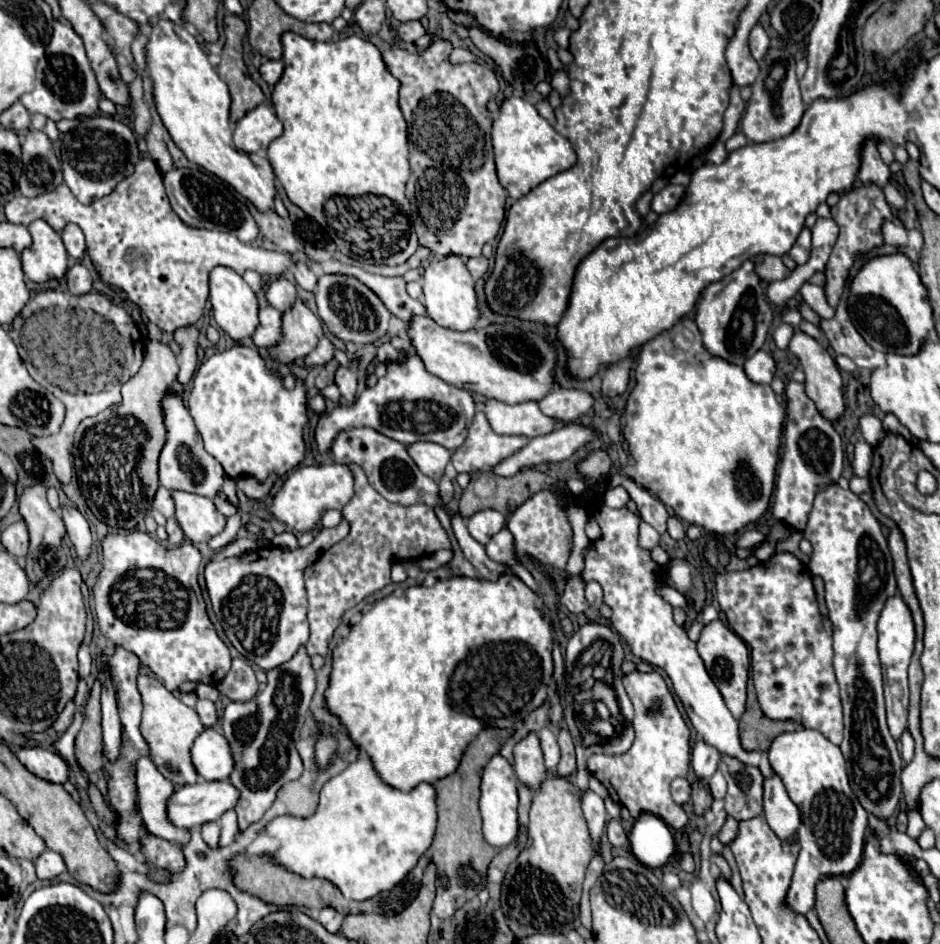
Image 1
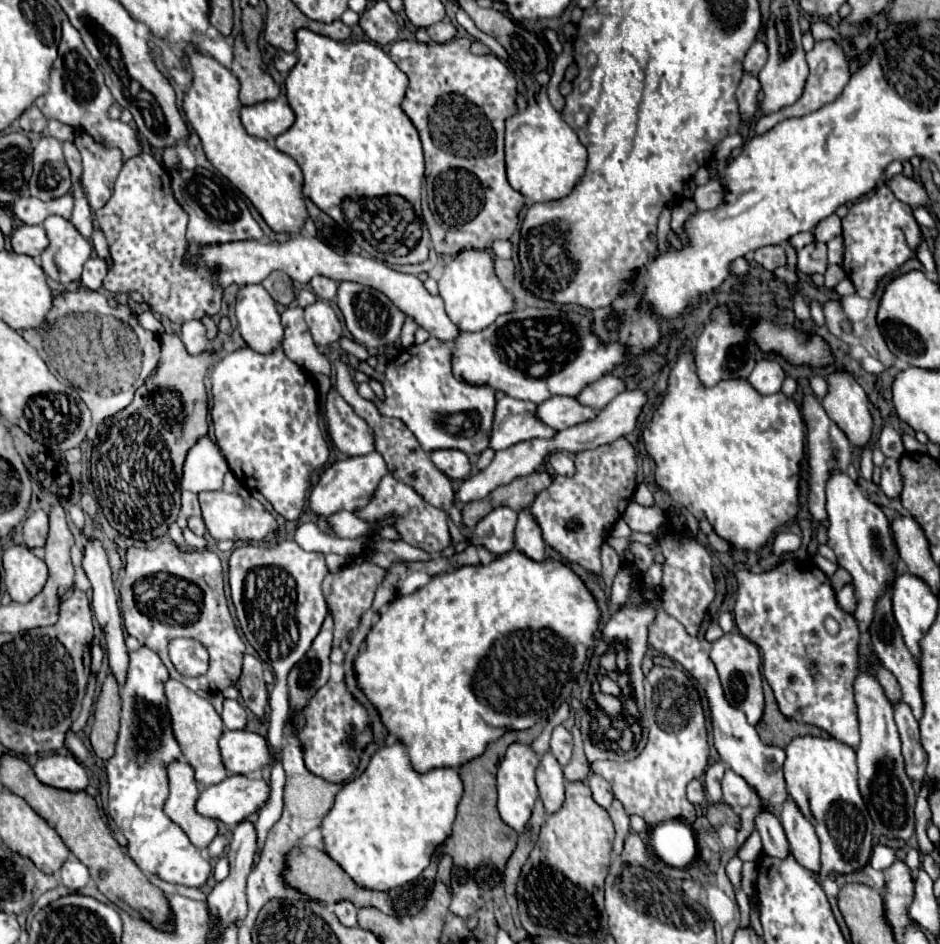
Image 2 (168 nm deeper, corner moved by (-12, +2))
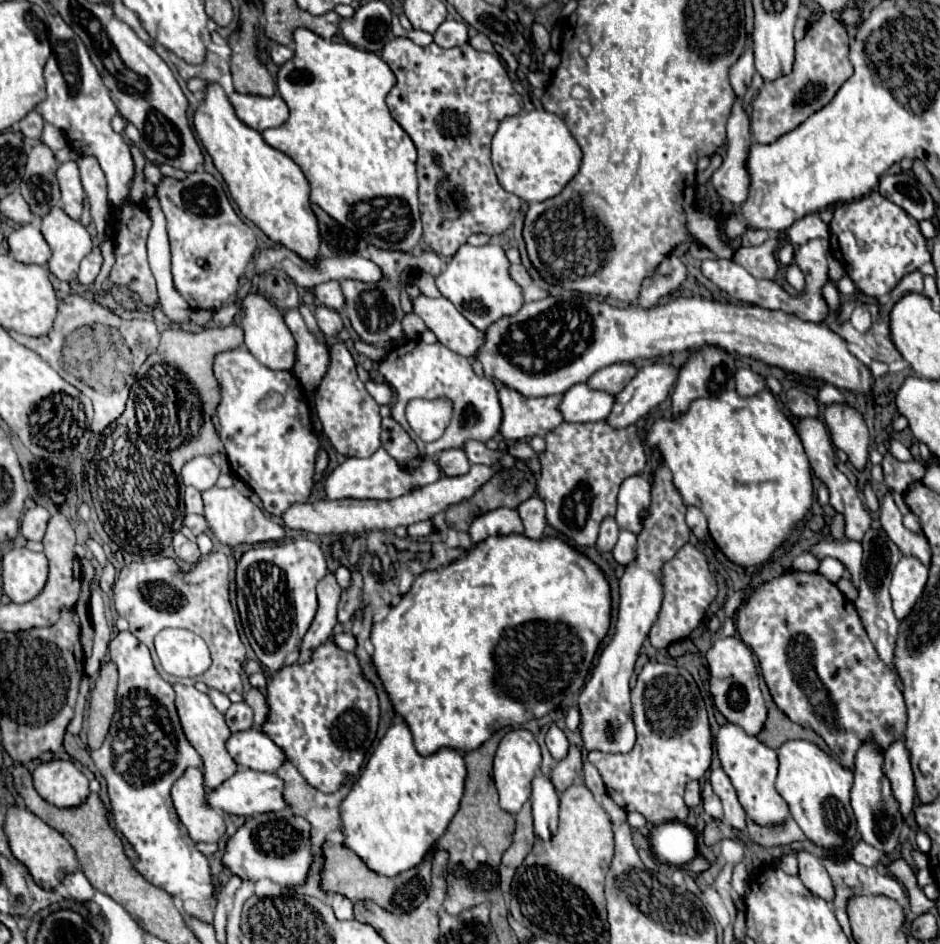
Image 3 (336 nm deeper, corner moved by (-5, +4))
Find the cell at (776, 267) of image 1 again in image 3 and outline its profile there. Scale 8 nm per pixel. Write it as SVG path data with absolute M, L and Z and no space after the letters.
M749 229L741 237L741 243L743 243L743 247L757 247L757 245L765 243L767 239L769 239L769 233L767 231L753 231L753 229Z

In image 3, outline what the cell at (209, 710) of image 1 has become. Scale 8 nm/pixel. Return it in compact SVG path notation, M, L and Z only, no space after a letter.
M245 701L231 703L231 707L225 711L225 721L227 721L227 727L233 733L235 731L245 731L253 725L253 711Z

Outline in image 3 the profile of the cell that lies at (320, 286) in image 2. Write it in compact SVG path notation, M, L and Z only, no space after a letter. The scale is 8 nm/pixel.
M327 281L327 283L319 283L317 287L313 287L315 299L317 303L331 307L335 311L343 311L343 293L337 281Z

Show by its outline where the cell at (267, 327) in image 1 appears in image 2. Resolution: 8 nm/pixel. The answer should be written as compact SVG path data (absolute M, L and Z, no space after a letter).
M298 305L288 307L282 313L282 325L286 331L284 343L282 343L284 353L288 353L288 357L296 361L296 365L300 365L310 375L318 375L318 373L330 375L330 369L332 369L330 361L312 341L310 329L302 315L302 307Z

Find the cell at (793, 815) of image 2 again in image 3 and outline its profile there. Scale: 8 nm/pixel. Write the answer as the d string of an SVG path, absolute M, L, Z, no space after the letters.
M797 851L795 857L799 861L799 877L805 883L805 887L811 893L815 893L817 897L821 897L821 899L825 899L825 901L831 903L835 891L833 891L831 877L825 871L823 863L815 855L811 855L807 851Z

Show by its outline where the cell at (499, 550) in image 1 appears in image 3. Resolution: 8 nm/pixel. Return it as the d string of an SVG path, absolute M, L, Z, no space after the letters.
M533 495L531 499L527 499L525 503L521 503L521 507L517 507L523 527L525 527L525 537L529 539L541 539L543 537L543 529L545 529L545 505L543 501Z

